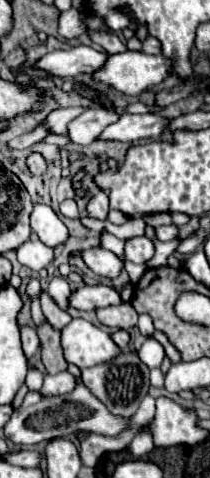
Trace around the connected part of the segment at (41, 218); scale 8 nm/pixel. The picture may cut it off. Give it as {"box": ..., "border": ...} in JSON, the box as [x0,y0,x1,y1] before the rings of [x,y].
{"box":[31,203,69,247],"border":[[[37,203],[33,207],[33,213],[31,213],[31,229],[49,247],[57,247],[57,245],[65,243],[67,237],[69,237],[67,227],[57,217],[57,213],[49,205],[43,205],[43,203]]]}

